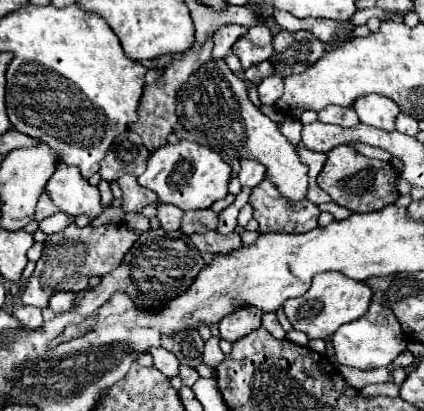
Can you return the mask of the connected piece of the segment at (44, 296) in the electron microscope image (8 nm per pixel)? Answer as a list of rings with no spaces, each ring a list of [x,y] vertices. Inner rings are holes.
[[[124,223],[102,225],[96,229],[94,227],[80,229],[78,225],[70,225],[60,233],[48,235],[48,239],[44,243],[44,251],[42,251],[44,255],[38,259],[36,269],[34,269],[32,277],[28,279],[28,285],[22,293],[22,299],[20,299],[22,305],[46,309],[52,293],[60,293],[60,291],[78,293],[82,289],[88,289],[88,279],[94,275],[102,277],[102,275],[110,273],[112,269],[116,269],[136,239],[138,239],[138,233],[126,229]]]

